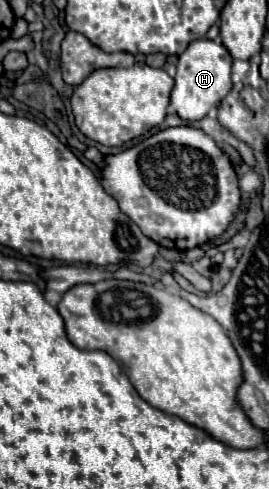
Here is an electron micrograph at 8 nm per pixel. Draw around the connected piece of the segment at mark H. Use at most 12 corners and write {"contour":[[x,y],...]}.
{"contour":[[220,42],[180,54],[170,102],[202,120],[232,90],[232,56]]}

